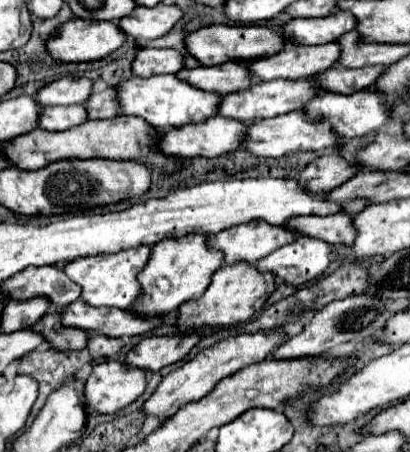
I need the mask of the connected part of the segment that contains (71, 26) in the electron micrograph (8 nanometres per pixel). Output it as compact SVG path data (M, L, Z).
M71 19L57 31L57 37L49 37L49 55L63 63L81 63L81 61L97 61L105 55L113 53L123 45L125 35L117 29L115 23L109 21L85 21L85 19Z

